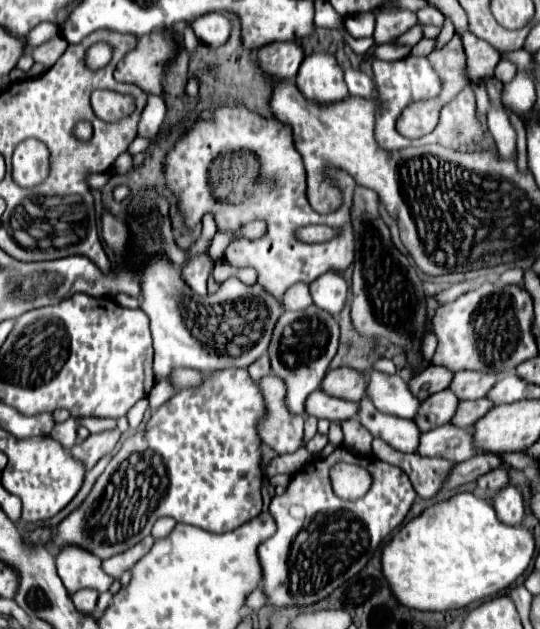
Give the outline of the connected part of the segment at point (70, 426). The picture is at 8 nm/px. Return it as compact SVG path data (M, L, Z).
M68 418L66 422L60 422L52 428L50 438L56 438L56 442L60 442L66 450L70 450L76 444L76 428L78 428L76 420Z

